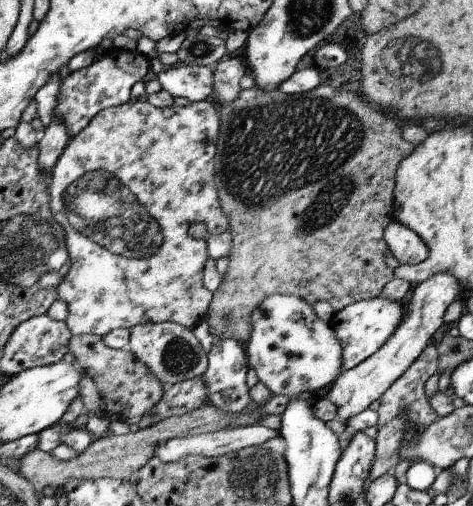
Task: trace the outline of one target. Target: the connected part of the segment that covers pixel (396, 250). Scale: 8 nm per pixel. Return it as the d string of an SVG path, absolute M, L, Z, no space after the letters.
M397 220L387 227L384 239L389 247L389 254L397 258L401 265L422 263L429 255L429 249L423 239Z

